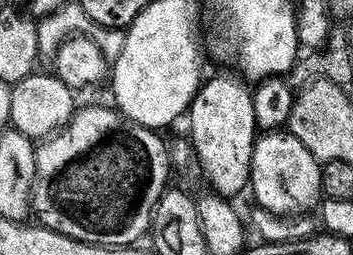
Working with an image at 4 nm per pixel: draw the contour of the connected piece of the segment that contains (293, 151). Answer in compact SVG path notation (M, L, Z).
M289 131L262 133L254 142L248 189L249 192L254 192L254 197L258 200L256 205L259 209L266 209L269 213L275 213L281 217L302 215L313 210L319 200L322 193L321 171L322 165L314 158L312 151L308 151L308 147L304 147L304 143L300 143L300 139L296 139Z

